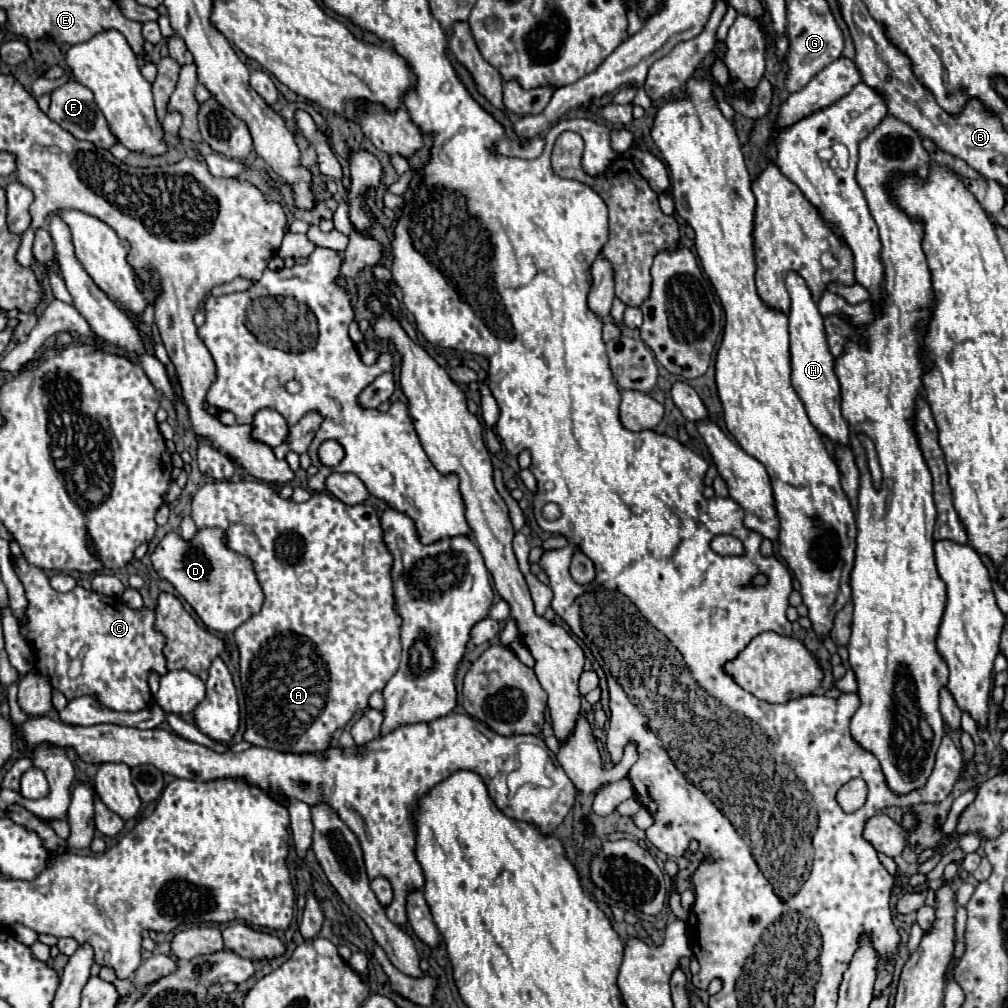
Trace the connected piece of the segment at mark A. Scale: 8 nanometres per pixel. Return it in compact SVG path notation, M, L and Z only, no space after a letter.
M220 481L220 483L208 483L204 485L194 497L192 497L192 519L198 529L206 527L220 527L224 529L224 543L228 549L248 555L248 559L254 565L256 577L264 591L264 605L258 615L248 619L244 625L240 625L234 631L234 639L240 651L240 679L242 679L242 691L246 697L246 733L244 739L252 745L286 751L286 753L312 753L312 751L324 751L330 747L330 737L338 727L344 727L354 713L360 713L368 709L368 697L370 693L384 689L388 679L396 673L400 665L400 617L394 611L394 595L392 595L392 555L388 553L384 541L382 541L382 527L376 511L370 505L344 505L336 497L328 493L314 493L310 501L306 503L294 503L292 499L284 499L276 491L278 487L272 487L270 483L262 481Z

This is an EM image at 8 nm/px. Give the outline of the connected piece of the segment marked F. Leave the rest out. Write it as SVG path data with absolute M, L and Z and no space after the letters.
M68 81L66 85L52 91L52 103L50 103L50 109L48 109L48 117L52 121L56 121L62 129L70 131L76 139L92 141L100 149L110 149L116 143L116 137L110 133L102 111L94 103L94 93L88 87L80 85L78 81Z

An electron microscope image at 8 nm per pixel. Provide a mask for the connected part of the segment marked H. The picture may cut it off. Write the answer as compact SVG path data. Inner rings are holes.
M790 273L786 277L786 287L792 299L790 305L790 355L792 355L792 385L800 399L804 401L806 413L812 421L812 425L828 437L834 445L848 445L848 423L842 417L840 409L840 383L834 373L836 359L832 357L828 349L828 341L824 337L824 319L812 301L812 295L804 283L804 279L796 273Z

